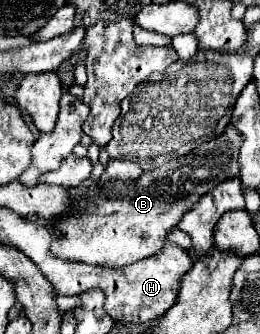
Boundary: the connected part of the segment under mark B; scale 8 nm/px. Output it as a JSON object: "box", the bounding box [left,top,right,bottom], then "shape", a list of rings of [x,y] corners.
{"box":[51,124,241,266],"shape":[[[229,124],[223,134],[201,144],[197,150],[191,150],[185,158],[143,172],[137,180],[111,180],[101,184],[87,178],[69,192],[73,196],[73,208],[63,216],[61,224],[55,224],[65,232],[65,238],[51,244],[53,254],[65,260],[101,266],[125,266],[153,256],[161,250],[167,230],[177,226],[181,216],[191,210],[201,194],[223,180],[239,176],[241,144],[241,132],[235,124]]]}

